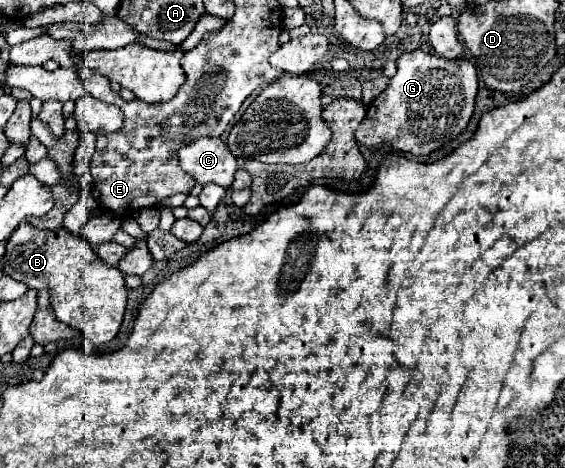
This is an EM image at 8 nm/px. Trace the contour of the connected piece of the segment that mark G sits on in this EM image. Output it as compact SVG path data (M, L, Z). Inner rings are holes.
M414 49L400 57L390 85L368 105L368 115L356 129L356 141L366 147L390 143L396 151L422 157L460 135L468 125L478 91L476 69L468 59L444 59Z

